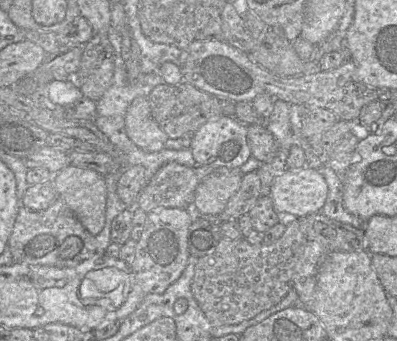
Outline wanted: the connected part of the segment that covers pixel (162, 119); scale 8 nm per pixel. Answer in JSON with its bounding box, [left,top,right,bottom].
[148,82,236,139]

